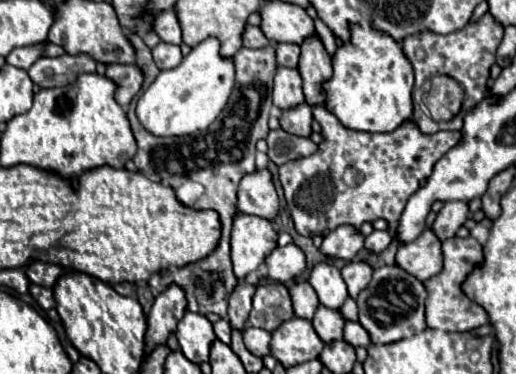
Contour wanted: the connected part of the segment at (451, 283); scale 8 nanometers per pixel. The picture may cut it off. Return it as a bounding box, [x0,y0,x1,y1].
[423,238,487,332]

